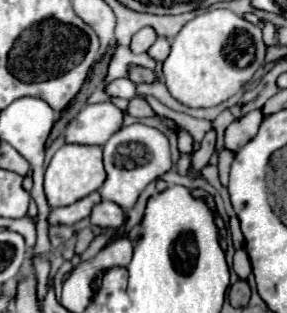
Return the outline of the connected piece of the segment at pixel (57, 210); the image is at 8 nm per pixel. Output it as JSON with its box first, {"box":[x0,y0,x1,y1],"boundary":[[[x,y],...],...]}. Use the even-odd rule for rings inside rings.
{"box":[48,193,100,225],"boundary":[[[90,193],[88,197],[68,205],[68,207],[50,207],[48,213],[48,225],[74,225],[78,221],[82,221],[84,217],[90,215],[90,207],[94,207],[94,203],[100,201],[98,193]]]}

